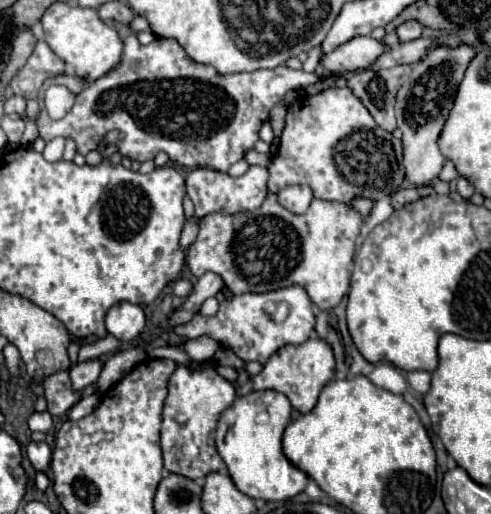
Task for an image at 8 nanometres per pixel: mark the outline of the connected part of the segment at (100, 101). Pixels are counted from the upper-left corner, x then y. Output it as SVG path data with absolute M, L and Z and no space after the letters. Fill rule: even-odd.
M131 34L123 42L121 62L103 78L95 82L79 76L67 76L67 74L49 78L39 92L41 114L37 118L37 126L39 126L39 136L47 142L53 140L55 136L73 138L77 142L77 152L81 154L97 150L105 132L117 130L123 136L119 142L119 152L123 156L129 156L131 160L145 162L145 160L153 160L159 152L167 152L173 162L185 168L213 168L219 172L227 172L231 164L239 162L245 156L245 152L253 148L253 144L259 140L261 124L269 120L269 110L277 102L281 102L289 90L305 88L323 78L325 76L319 76L315 72L307 74L303 70L291 70L285 64L277 66L275 70L255 70L251 74L223 76L223 74L217 74L213 66L193 62L183 50L183 46L173 38L155 38L151 44L143 46L139 44L137 36ZM51 84L63 84L77 96L75 106L61 120L51 120L43 106L43 90Z

